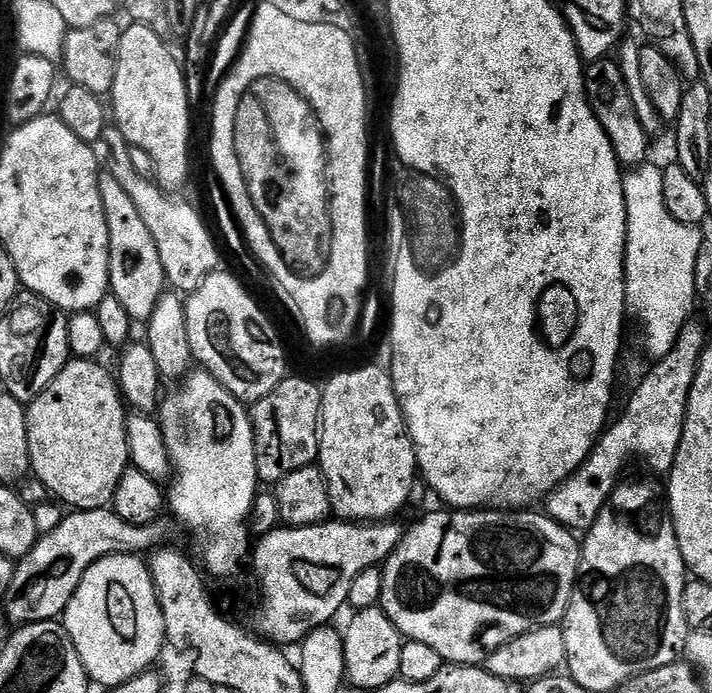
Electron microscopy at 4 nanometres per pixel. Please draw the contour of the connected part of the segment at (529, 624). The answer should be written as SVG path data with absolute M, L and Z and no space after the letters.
M444 510L448 512L432 512L429 516L424 516L416 525L413 526L409 532L403 533L402 539L396 545L396 549L392 551L392 555L384 561L382 565L382 588L380 590L379 608L388 616L390 622L400 631L401 637L408 640L417 640L418 642L426 642L426 646L431 646L433 650L438 650L441 661L447 662L452 666L480 666L487 661L489 652L495 648L500 648L506 642L510 642L516 636L521 636L524 632L531 632L533 628L537 627L541 622L548 626L556 626L563 621L564 612L568 609L568 599L572 596L572 586L576 582L576 571L580 565L580 550L581 545L578 540L575 540L573 533L565 528L563 524L552 519L551 516L545 514L543 511L532 512L536 510Z

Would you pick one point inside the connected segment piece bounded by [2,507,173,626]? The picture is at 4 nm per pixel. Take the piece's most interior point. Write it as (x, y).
(41, 585)

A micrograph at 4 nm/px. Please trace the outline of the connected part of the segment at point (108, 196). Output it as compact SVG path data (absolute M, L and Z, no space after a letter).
M111 174L101 175L100 193L108 227L108 287L130 319L147 322L154 314L160 297L166 292L164 267L158 246L154 246L150 230L146 230L142 214L138 214L138 208L134 202L130 202L130 196L122 190L122 186L118 186Z

